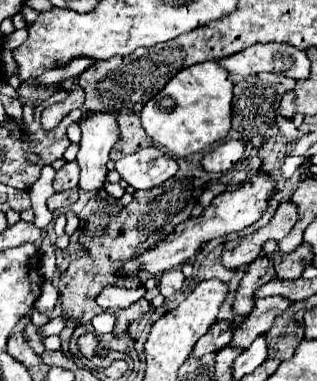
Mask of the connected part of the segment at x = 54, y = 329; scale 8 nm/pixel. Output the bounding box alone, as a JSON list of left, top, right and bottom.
[39,315,67,338]

